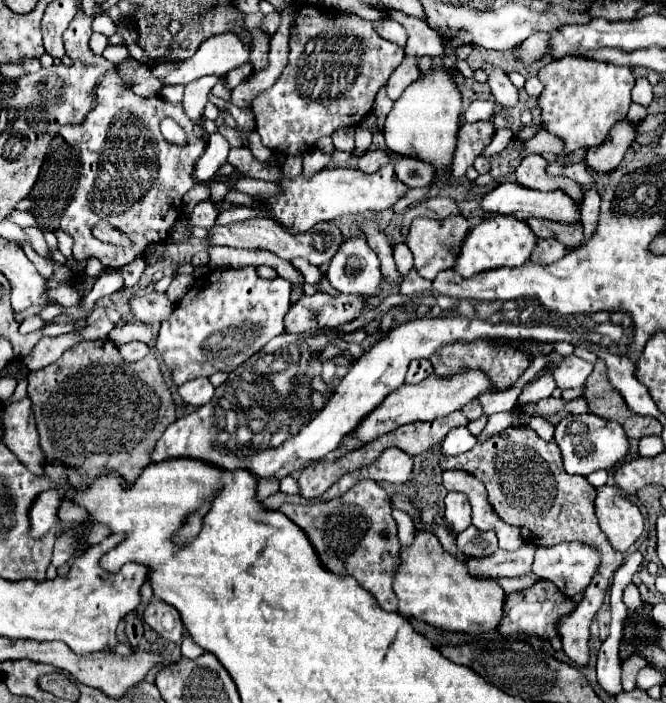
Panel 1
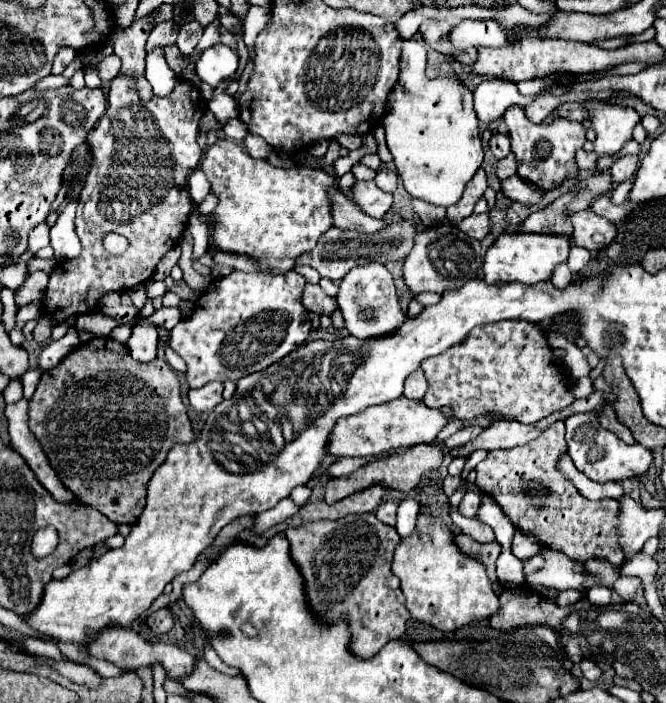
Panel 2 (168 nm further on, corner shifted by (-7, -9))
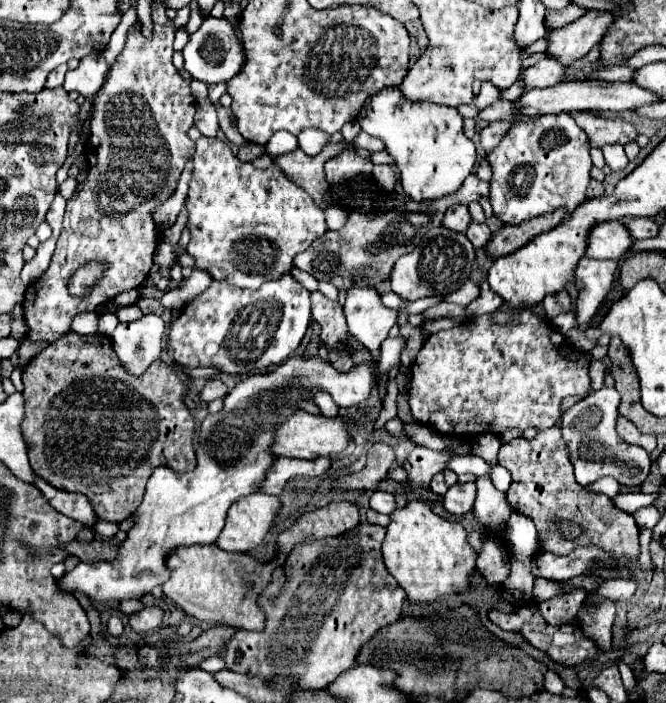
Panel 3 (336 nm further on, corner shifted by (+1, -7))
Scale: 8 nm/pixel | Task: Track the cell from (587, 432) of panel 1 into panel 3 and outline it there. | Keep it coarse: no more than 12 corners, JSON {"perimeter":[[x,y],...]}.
{"perimeter":[[602,387],[562,415],[580,485],[640,485],[650,455],[616,435],[620,395]]}

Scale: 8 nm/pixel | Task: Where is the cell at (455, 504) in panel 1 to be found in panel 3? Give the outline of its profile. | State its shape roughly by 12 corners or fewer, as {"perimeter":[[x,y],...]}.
{"perimeter":[[456,483],[444,495],[444,509],[464,515],[476,499],[474,483]]}

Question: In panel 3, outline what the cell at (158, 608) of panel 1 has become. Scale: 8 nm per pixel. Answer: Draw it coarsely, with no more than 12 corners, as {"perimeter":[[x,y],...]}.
{"perimeter":[[144,607],[128,621],[134,631],[150,633],[162,623],[160,607]]}

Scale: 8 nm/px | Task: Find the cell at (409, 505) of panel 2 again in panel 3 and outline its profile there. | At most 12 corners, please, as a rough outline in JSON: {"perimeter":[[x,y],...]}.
{"perimeter":[[374,491],[370,507],[390,515],[396,511],[396,497],[386,491]]}

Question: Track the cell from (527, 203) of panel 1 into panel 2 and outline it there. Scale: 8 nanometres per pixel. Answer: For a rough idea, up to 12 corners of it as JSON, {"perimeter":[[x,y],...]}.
{"perimeter":[[590,209],[574,213],[574,243],[606,249],[618,235],[614,223]]}

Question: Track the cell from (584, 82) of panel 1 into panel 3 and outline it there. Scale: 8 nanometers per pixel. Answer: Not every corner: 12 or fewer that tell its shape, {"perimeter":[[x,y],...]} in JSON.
{"perimeter":[[604,145],[606,165],[620,171],[628,165],[624,145]]}

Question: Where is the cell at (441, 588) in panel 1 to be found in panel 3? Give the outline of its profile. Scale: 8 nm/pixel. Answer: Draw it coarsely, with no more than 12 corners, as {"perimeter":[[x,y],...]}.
{"perimeter":[[412,501],[390,515],[386,569],[412,605],[472,589],[460,523]]}

